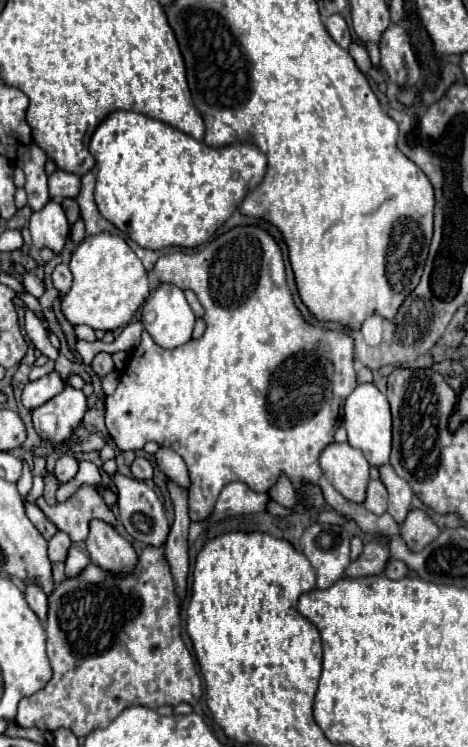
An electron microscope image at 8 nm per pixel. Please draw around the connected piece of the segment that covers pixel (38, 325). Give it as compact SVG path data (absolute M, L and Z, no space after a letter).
M28 308L25 312L25 332L34 346L41 352L59 354L59 350L51 344L41 320Z

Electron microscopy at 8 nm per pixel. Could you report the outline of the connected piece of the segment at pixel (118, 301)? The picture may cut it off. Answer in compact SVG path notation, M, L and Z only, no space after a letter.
M99 233L87 237L73 251L69 267L73 273L73 285L61 299L61 311L71 325L85 323L93 329L115 331L131 321L135 311L149 295L147 271L143 269L139 257L119 235Z

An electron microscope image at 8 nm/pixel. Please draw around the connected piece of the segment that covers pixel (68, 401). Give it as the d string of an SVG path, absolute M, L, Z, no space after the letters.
M67 383L59 395L33 409L33 425L41 439L47 439L57 445L69 439L69 435L77 429L79 421L83 419L85 411L85 395Z

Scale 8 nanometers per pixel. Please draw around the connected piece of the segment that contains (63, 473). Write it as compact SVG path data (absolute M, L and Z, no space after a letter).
M61 455L57 459L57 463L55 463L55 477L57 477L59 483L67 483L67 481L71 481L75 477L77 469L79 469L79 463L77 463L75 457Z

